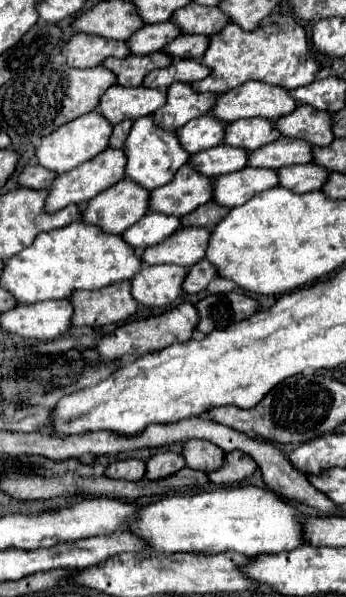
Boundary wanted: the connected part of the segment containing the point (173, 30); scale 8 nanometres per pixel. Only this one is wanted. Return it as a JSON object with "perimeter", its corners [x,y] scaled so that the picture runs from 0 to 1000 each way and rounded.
{"perimeter":[[[465,37],[465,40],[425,40],[367,67],[384,90],[436,90],[471,84],[494,67],[523,57],[523,47],[506,37]]]}

